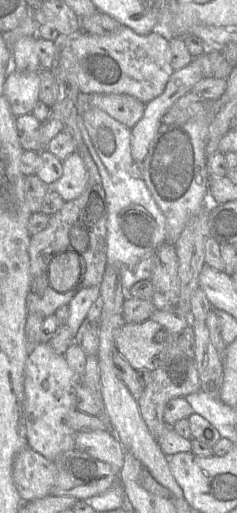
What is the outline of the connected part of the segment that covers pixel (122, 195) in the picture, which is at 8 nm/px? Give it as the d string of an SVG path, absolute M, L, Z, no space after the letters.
M82 107L78 108L78 126L90 156L97 166L107 200L107 265L117 270L120 283L127 292L138 281L151 278L156 250L162 243L168 242L166 218L138 174L131 174L125 179L110 175L94 150L83 121Z

